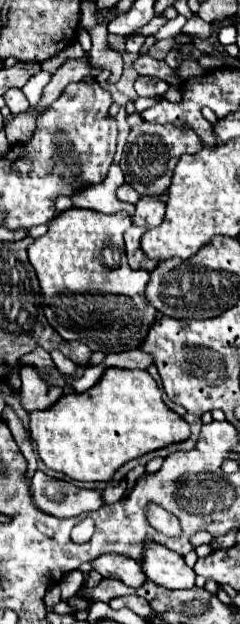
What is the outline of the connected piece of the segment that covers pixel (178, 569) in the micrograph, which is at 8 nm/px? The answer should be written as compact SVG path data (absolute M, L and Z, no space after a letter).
M146 544L144 560L140 562L148 580L164 588L194 588L196 572L186 566L184 558L160 544Z

